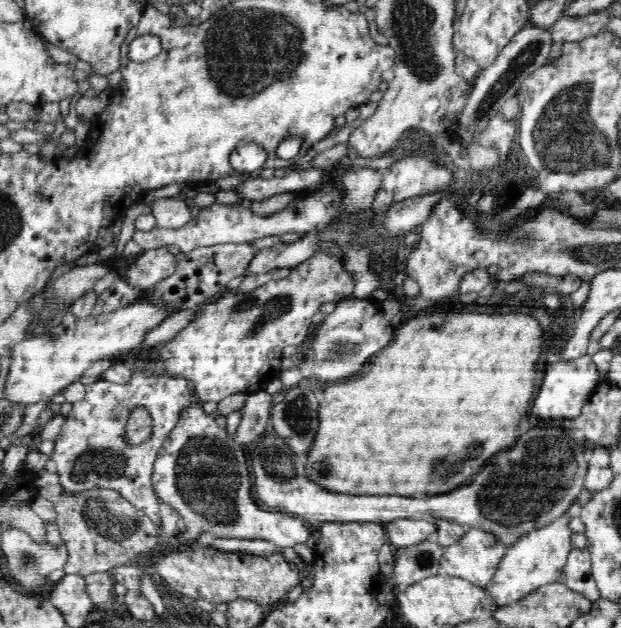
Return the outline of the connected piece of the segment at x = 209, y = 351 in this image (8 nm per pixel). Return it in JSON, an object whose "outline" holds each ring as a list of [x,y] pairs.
{"outline":[[[317,254],[311,259],[290,269],[290,274],[279,281],[269,281],[250,293],[224,291],[213,302],[200,304],[193,321],[181,329],[171,341],[160,349],[161,364],[167,375],[193,381],[194,392],[199,403],[219,403],[224,397],[244,393],[265,391],[269,382],[277,379],[283,358],[283,348],[299,345],[311,333],[311,317],[319,311],[323,303],[337,303],[351,296],[354,282],[351,274],[345,272],[342,259]]]}

